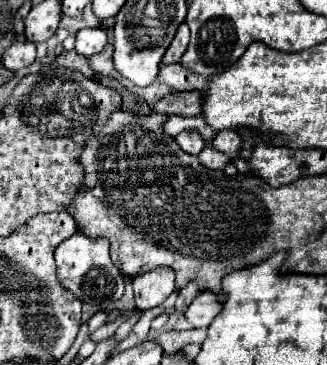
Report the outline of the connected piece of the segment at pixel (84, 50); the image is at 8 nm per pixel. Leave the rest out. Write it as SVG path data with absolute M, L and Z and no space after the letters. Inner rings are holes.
M97 27L97 29L81 29L77 33L75 49L85 57L91 57L91 55L103 51L105 45L107 45L107 33L101 27Z

